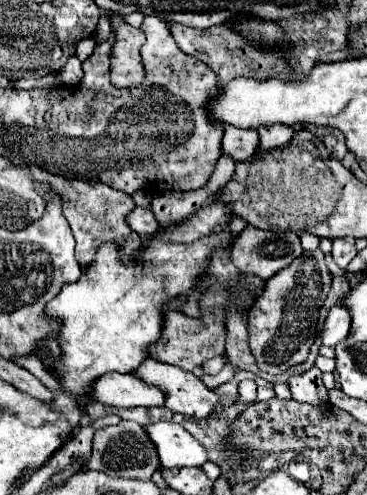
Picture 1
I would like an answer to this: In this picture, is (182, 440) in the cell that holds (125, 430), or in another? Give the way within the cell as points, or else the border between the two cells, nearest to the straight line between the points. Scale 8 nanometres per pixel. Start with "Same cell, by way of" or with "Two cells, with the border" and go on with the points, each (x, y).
Two cells, with the border (145, 426), (146, 431), (150, 436), (150, 439), (156, 446), (160, 458), (161, 468)

